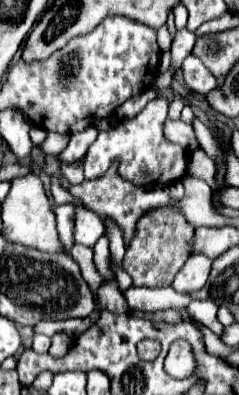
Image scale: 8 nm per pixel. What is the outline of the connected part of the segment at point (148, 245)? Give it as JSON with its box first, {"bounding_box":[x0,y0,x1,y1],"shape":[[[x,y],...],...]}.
{"bounding_box":[123,208,193,288],"shape":[[[159,208],[145,214],[137,224],[137,234],[131,240],[123,260],[123,268],[133,278],[133,286],[147,286],[147,288],[171,286],[175,274],[189,258],[191,236],[193,226],[175,208]]]}

